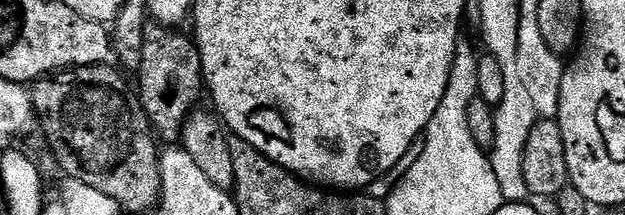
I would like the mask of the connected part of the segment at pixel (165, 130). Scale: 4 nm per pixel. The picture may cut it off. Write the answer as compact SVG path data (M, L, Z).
M149 21L144 28L144 47L142 48L142 64L138 71L140 86L138 97L146 112L155 137L164 144L176 144L181 141L184 123L189 114L197 109L196 101L200 98L200 90L205 89L204 69L200 59L200 49L195 41L179 29L161 26Z

